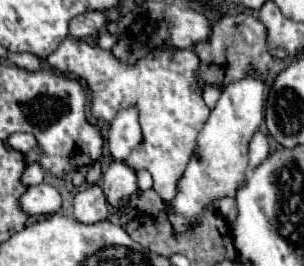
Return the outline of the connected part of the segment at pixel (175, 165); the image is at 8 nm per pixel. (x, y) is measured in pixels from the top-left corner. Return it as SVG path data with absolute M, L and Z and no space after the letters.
M68 36L46 58L46 64L54 72L82 78L86 82L92 92L92 116L104 124L110 124L124 108L138 108L142 142L128 156L126 164L132 170L148 170L154 176L154 190L162 200L170 200L176 194L176 180L182 176L188 158L194 152L196 136L210 116L210 110L202 100L202 92L192 90L192 72L198 68L198 56L192 50L162 50L152 58L138 60L136 66L126 66L108 50Z

